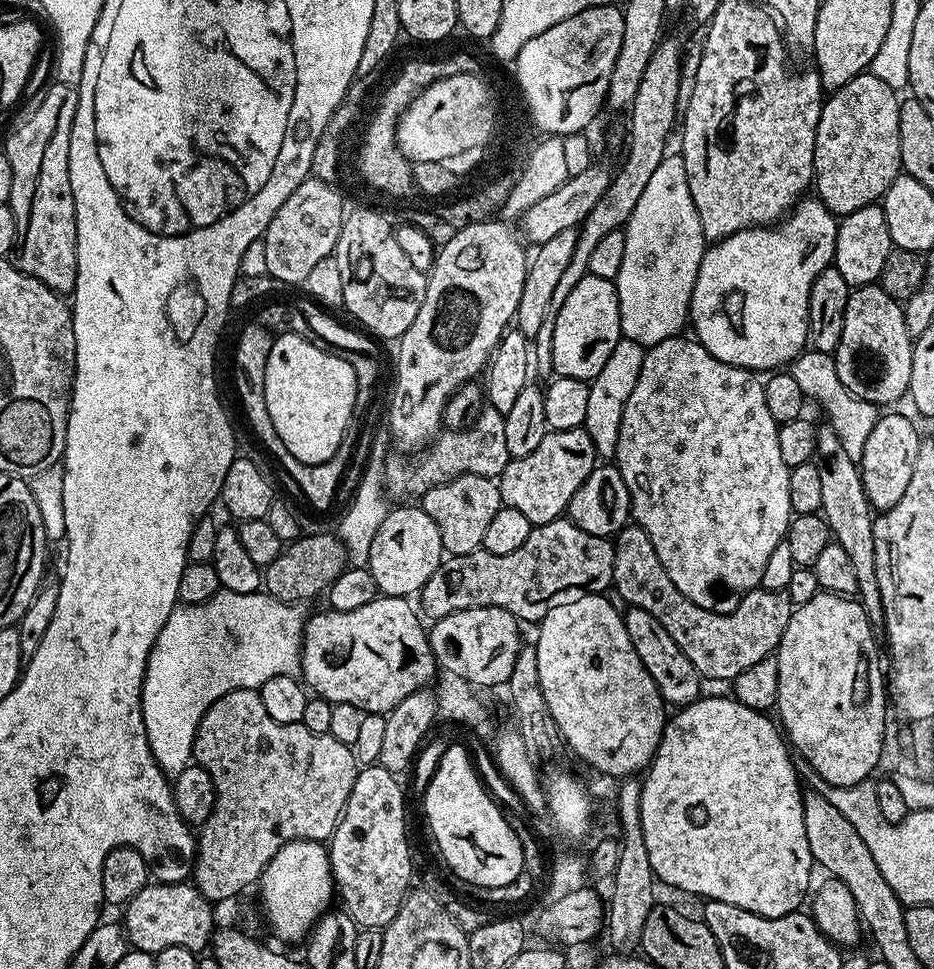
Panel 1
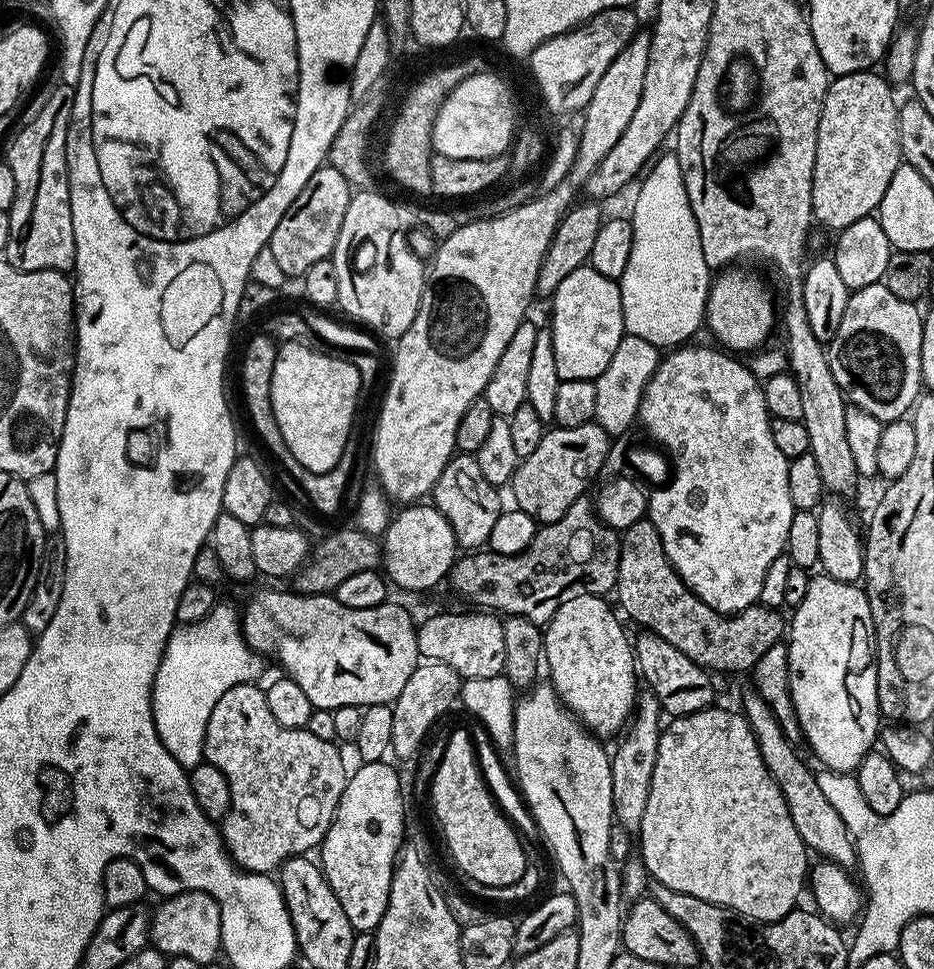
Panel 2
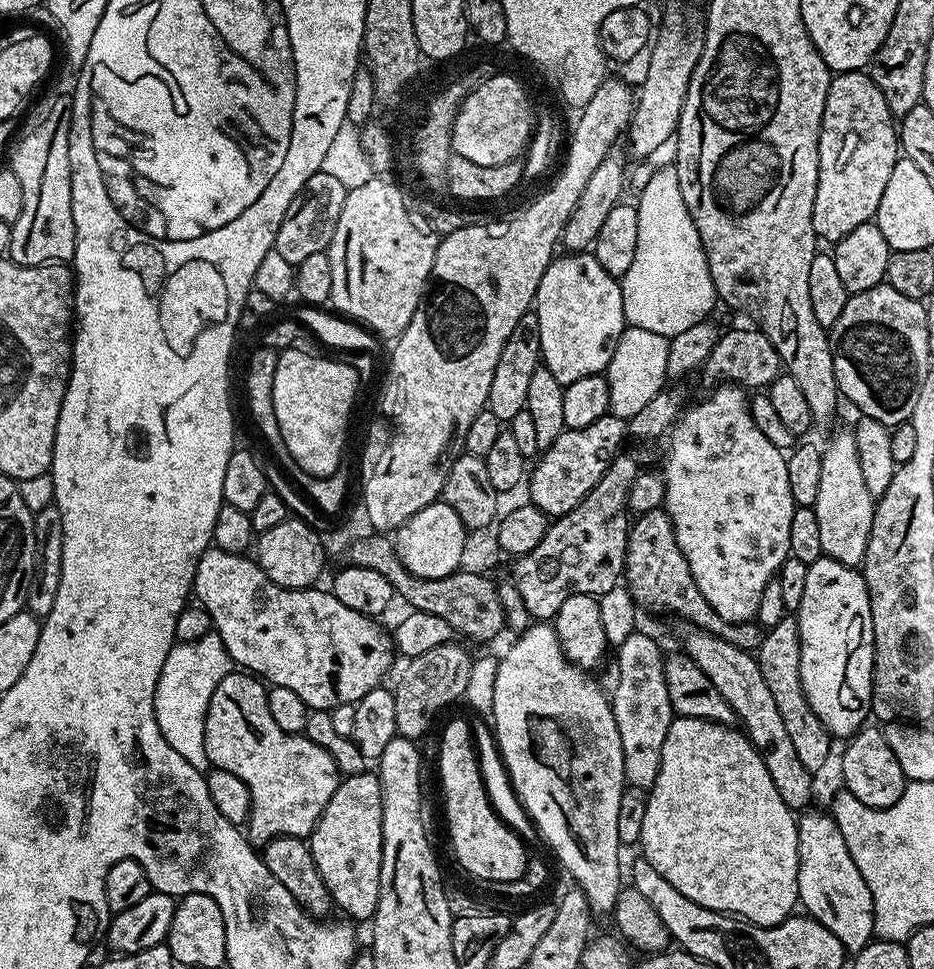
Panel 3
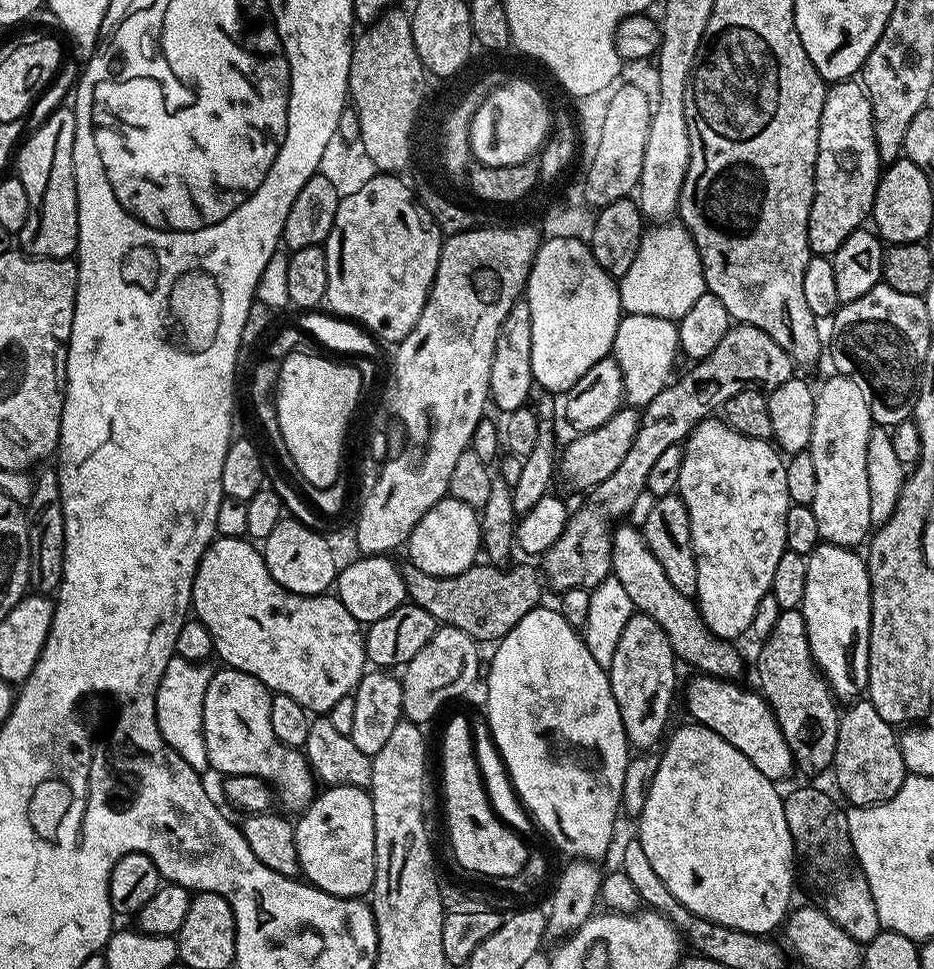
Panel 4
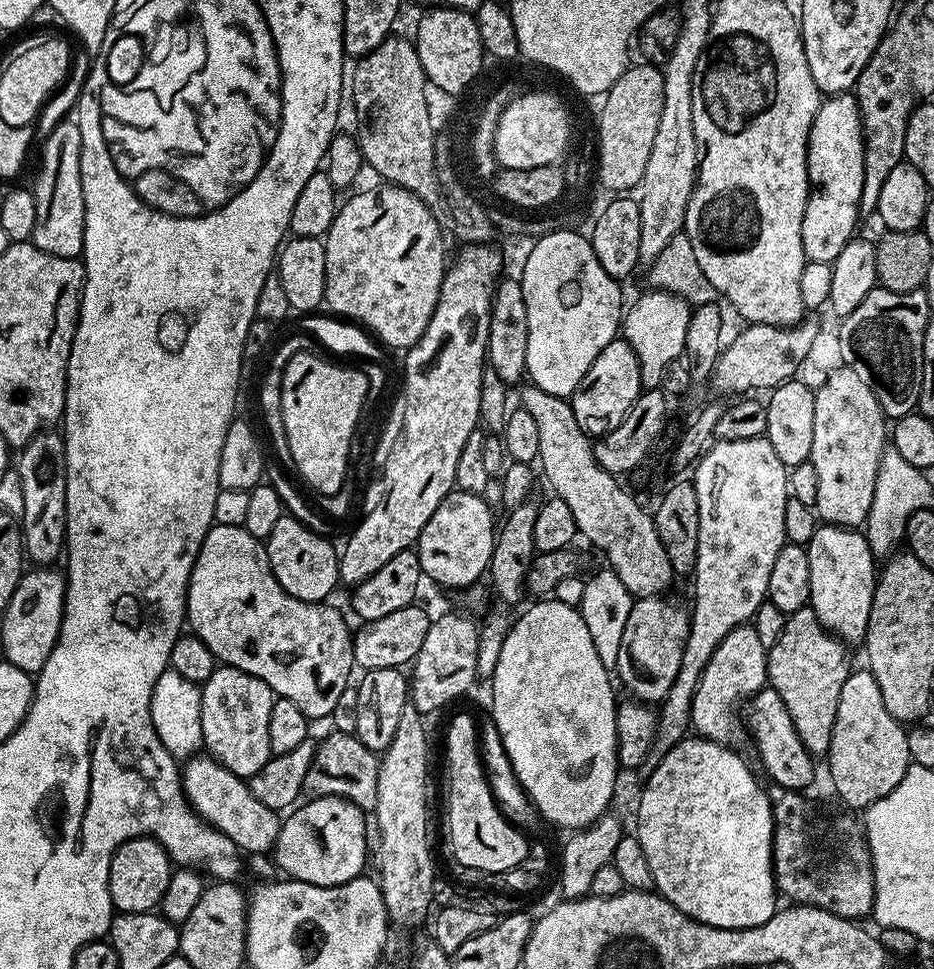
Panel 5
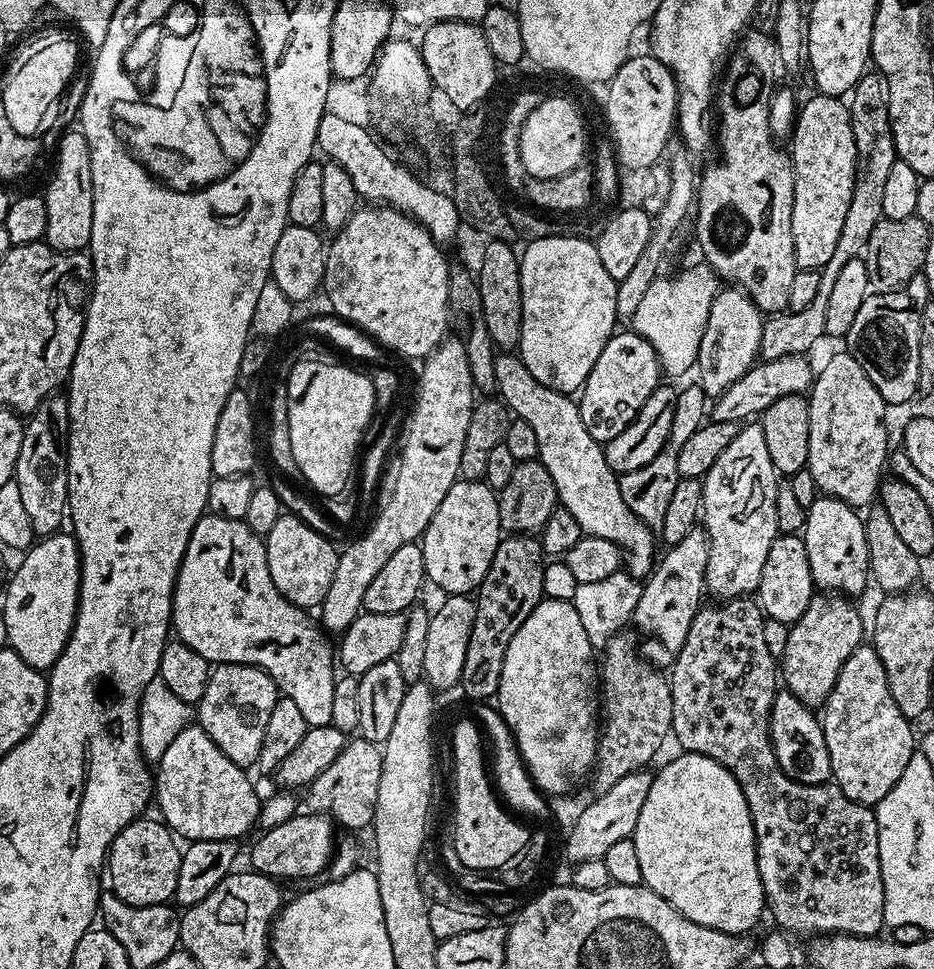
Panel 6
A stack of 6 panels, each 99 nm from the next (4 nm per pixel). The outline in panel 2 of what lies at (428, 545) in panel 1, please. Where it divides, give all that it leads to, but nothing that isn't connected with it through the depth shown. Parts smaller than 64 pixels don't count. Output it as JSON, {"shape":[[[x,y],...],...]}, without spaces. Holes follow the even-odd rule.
{"shape":[[[412,502],[401,508],[404,509],[389,519],[388,529],[382,533],[382,572],[395,587],[397,584],[408,592],[424,592],[439,580],[441,583],[458,559],[454,530],[431,503]]]}

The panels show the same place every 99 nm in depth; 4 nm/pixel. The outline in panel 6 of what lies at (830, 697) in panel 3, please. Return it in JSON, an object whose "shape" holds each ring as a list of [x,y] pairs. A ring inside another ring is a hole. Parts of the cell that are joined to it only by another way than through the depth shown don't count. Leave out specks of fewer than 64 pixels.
{"shape":[[[821,495],[806,509],[802,539],[806,558],[810,558],[812,583],[817,589],[856,598],[869,587],[867,530],[857,509],[833,496]]]}

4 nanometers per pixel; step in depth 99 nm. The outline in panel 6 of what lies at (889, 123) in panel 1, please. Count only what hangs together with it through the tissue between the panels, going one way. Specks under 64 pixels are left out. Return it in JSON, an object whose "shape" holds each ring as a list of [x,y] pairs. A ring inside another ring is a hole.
{"shape":[[[812,94],[808,101],[799,105],[796,126],[792,129],[790,143],[796,147],[792,156],[794,170],[794,210],[792,233],[794,234],[794,258],[797,269],[822,270],[838,246],[842,226],[846,222],[846,209],[854,194],[856,181],[856,147],[852,129],[852,113],[849,105],[839,96]]]}

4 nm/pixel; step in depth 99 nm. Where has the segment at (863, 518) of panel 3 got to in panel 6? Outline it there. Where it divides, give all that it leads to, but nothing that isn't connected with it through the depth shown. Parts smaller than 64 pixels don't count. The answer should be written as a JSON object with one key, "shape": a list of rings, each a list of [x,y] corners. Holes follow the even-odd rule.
{"shape":[[[840,350],[825,362],[821,372],[819,369],[815,373],[808,409],[810,454],[807,467],[810,474],[814,474],[817,489],[823,495],[846,502],[851,508],[867,509],[871,500],[877,499],[890,457],[882,394],[878,394],[874,382],[866,378],[866,370],[858,366],[855,358],[846,350]]]}

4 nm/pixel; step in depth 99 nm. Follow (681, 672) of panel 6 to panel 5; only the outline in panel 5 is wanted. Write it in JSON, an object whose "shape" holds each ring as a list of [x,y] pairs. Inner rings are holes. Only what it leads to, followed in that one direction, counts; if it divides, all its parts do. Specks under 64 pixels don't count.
{"shape":[[[751,623],[742,624],[730,630],[726,638],[710,654],[706,666],[700,675],[696,693],[692,699],[692,718],[690,728],[695,735],[725,744],[733,750],[743,749],[746,744],[746,724],[736,717],[736,711],[758,691],[765,688],[768,682],[768,649],[764,648],[758,631]],[[784,790],[779,793],[780,797],[772,800],[772,873],[776,875],[776,890],[785,901],[792,904],[809,904],[822,910],[830,910],[839,916],[845,916],[848,920],[857,922],[871,917],[874,906],[874,870],[872,869],[872,855],[868,849],[868,839],[864,836],[863,827],[852,816],[819,816],[816,808],[810,801],[796,790]]]}

